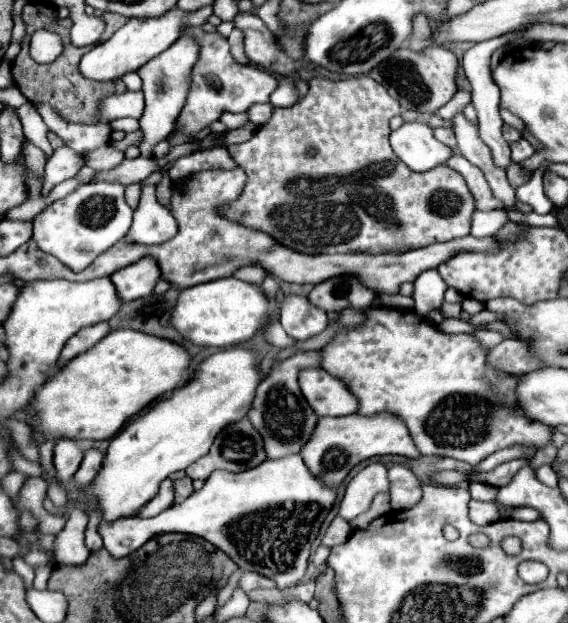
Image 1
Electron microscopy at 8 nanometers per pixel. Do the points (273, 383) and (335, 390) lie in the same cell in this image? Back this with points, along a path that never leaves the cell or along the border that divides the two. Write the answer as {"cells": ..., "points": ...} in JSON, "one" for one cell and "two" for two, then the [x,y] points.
{"cells":"two","points":[[318,417],[310,408],[308,402],[306,402],[300,390],[298,378],[302,370],[308,368],[318,369],[321,367]]}

